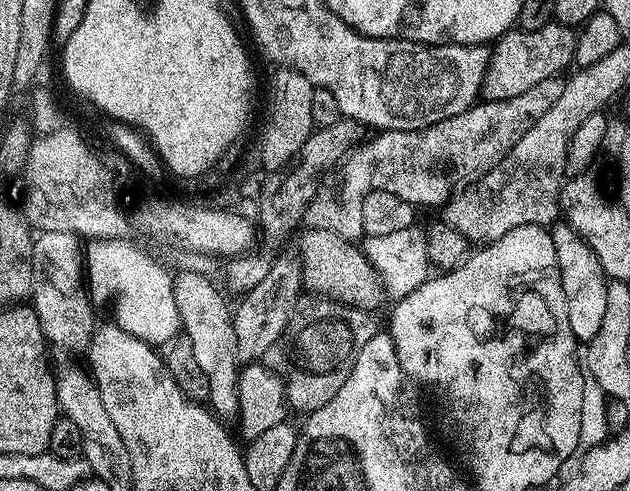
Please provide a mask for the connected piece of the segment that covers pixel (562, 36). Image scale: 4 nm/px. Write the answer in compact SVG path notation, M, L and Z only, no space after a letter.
M557 20L535 30L507 30L493 47L489 68L482 81L481 97L491 102L520 96L520 92L528 92L528 88L540 84L540 80L559 77L563 73L561 70L571 69L577 39L575 27Z

